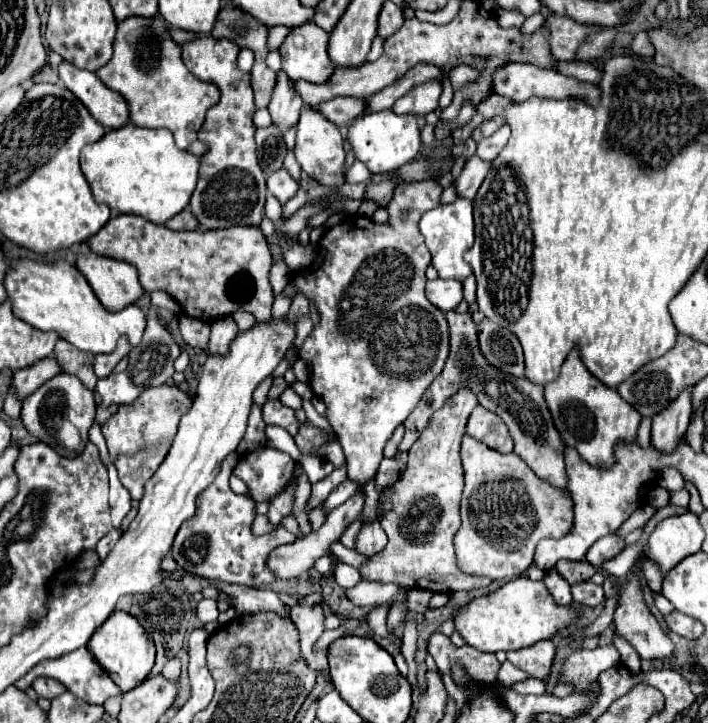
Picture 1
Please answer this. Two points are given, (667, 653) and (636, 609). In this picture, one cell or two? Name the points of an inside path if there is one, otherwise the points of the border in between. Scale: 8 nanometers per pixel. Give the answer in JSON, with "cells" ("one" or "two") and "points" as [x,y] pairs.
{"cells":"one","points":[[653,629]]}

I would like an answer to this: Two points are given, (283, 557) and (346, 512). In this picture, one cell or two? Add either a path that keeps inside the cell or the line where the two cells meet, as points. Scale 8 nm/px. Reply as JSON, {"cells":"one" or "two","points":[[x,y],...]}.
{"cells":"one","points":[[321,544]]}

